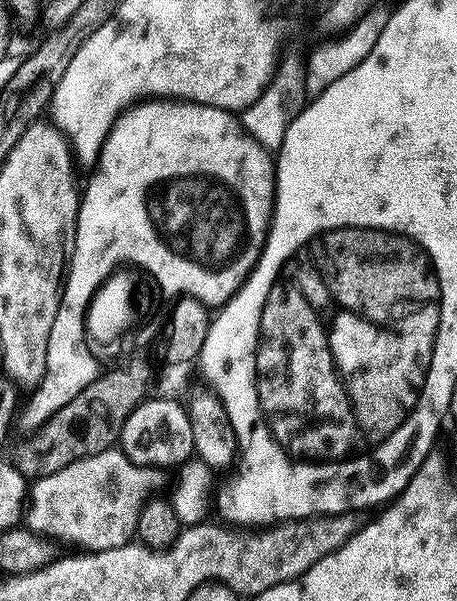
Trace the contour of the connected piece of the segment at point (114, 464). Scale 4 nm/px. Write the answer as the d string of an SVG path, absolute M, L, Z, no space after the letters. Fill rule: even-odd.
M112 447L88 457L70 461L52 473L43 473L39 481L30 486L29 504L25 509L25 525L32 533L42 533L60 542L73 541L83 551L117 548L136 536L139 513L150 498L154 498L167 477L162 468L154 465L135 465L123 454L123 450Z

